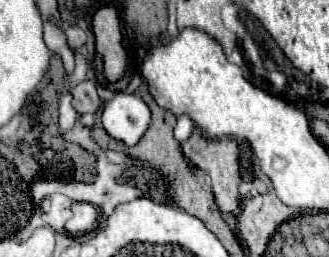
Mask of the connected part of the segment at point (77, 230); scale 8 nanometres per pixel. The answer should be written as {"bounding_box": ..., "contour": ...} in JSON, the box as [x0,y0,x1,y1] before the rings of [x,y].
{"bounding_box":[62,204,100,236],"contour":[[[72,204],[72,212],[74,216],[64,224],[62,232],[68,236],[80,236],[86,234],[90,230],[94,230],[98,226],[98,218],[100,218],[100,210],[92,204]]]}

